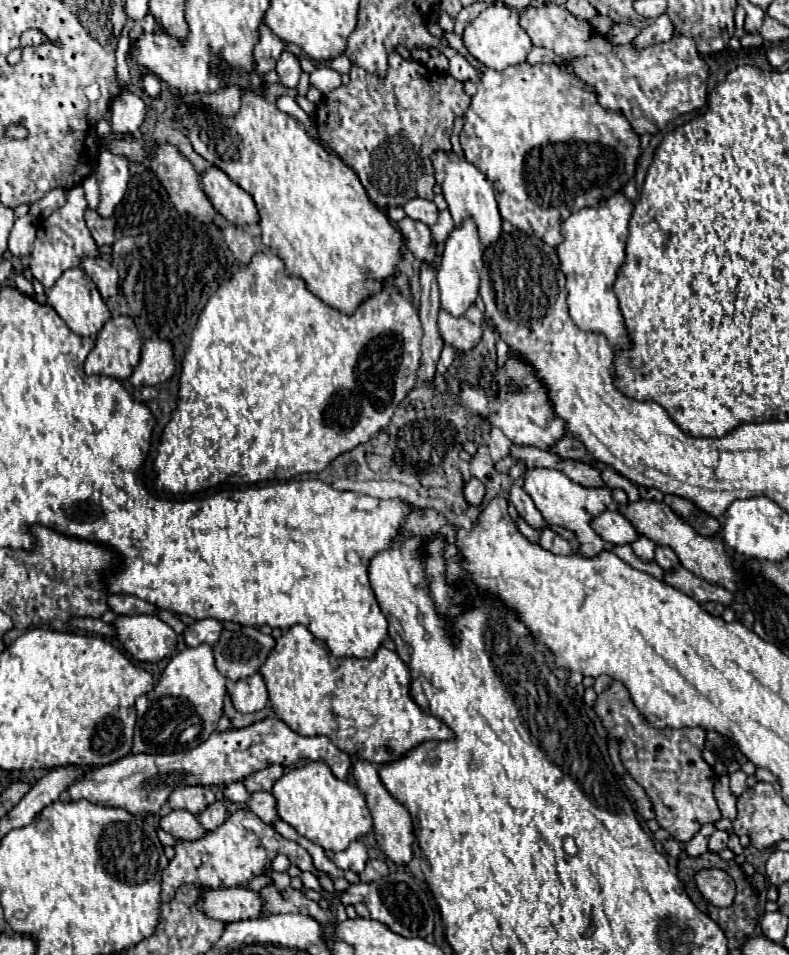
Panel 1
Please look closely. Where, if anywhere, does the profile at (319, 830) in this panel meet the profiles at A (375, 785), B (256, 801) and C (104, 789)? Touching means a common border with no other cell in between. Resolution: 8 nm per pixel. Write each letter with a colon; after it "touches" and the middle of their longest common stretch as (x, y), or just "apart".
A: touches (365, 802)
B: touches (276, 806)
C: touches (324, 763)

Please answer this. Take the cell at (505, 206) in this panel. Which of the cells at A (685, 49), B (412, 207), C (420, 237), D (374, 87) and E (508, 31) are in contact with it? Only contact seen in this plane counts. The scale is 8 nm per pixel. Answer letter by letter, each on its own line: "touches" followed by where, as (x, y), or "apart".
A: touches (599, 101)
B: apart
C: apart
D: touches (468, 107)
E: touches (507, 67)

